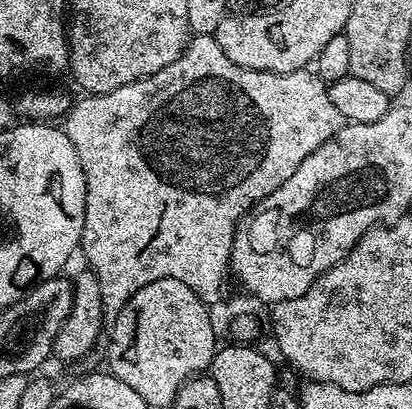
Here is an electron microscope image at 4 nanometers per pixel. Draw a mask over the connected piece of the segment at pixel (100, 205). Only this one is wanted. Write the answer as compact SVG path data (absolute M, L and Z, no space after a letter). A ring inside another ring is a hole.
M198 36L188 41L187 47L175 62L168 64L153 76L144 76L142 80L131 82L127 86L119 86L110 92L82 95L82 100L70 107L64 117L63 131L75 146L75 154L79 158L79 166L85 175L85 221L81 231L80 251L85 251L88 267L97 275L101 287L101 301L106 321L117 319L123 306L143 286L151 282L159 282L163 278L175 278L183 282L183 286L191 286L195 294L207 306L214 306L229 292L230 262L229 255L233 249L233 236L237 233L237 225L243 217L267 194L271 194L319 145L330 140L343 127L339 110L329 97L329 89L324 80L312 71L300 72L260 72L239 66L223 54L223 46L213 36Z

